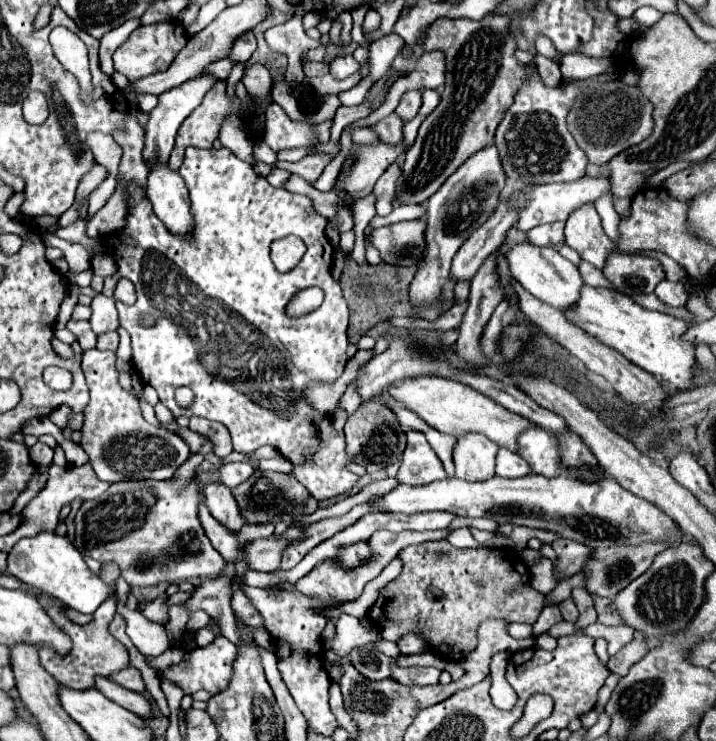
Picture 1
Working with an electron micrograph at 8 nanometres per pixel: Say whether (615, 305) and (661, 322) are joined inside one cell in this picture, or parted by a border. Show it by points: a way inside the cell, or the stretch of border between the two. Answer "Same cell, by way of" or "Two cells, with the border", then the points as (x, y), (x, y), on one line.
Same cell, by way of (612, 315)

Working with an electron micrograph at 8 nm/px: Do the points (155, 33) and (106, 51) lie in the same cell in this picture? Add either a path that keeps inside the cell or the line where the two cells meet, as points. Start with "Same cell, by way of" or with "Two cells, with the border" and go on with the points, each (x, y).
Two cells, with the border (115, 71), (112, 56), (116, 48), (121, 46), (130, 37), (130, 34), (141, 25)

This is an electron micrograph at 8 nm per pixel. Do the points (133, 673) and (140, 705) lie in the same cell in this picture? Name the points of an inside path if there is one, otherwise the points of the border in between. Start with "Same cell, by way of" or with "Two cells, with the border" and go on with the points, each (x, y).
Two cells, with the border (108, 677), (109, 679), (112, 679), (116, 684), (119, 684), (120, 686), (126, 688), (126, 690), (141, 693)

